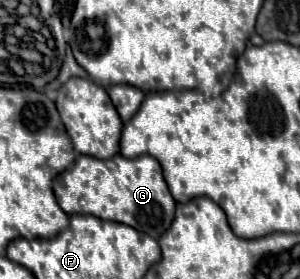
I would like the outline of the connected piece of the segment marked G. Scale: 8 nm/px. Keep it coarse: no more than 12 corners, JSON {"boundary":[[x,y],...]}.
{"boundary":[[77,155],[55,177],[67,215],[159,239],[175,199],[151,155]]}

